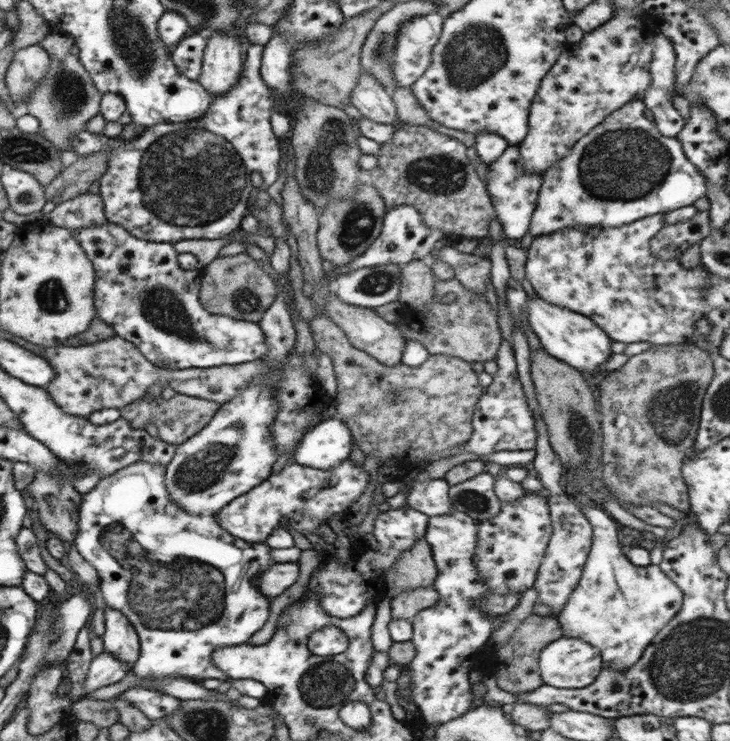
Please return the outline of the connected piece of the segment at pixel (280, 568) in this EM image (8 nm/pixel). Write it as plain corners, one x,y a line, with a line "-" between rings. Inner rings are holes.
290,562
276,563
266,568
265,572
261,572
256,581
257,590
265,598
274,599
295,584
298,576
298,564

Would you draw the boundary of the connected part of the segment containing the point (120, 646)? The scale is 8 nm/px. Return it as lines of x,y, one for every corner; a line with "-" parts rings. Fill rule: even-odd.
102,605
105,615
106,632
101,636
104,641
104,652
128,663
133,668
139,657
139,637
132,623
122,612

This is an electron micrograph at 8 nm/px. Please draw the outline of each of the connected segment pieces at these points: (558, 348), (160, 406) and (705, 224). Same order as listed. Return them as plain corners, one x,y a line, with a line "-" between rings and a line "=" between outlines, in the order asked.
528,297
528,322
538,336
542,348
561,362
580,372
598,372
596,367
612,354
612,340
591,318
564,307
559,307
540,297
=
176,393
173,397
169,395
168,400
164,399
162,396
149,396
142,395
138,400
135,400
133,403
126,405
120,409
121,416
126,418
130,422
132,428
146,428
148,424
154,424
159,430
159,438
164,440
164,442
179,445
182,444
185,440
188,440
194,434
198,434
202,428
214,418
214,414
220,408
220,404
214,402
214,400
206,400
202,398
196,398
194,396
188,396
185,394
=
698,211
698,214
692,217
684,223
664,226
650,242
652,255
658,259
672,259
707,238
713,230
710,227
709,211

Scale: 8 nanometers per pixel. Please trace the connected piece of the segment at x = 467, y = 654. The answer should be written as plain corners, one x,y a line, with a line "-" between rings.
454,510
444,516
430,517
426,528
426,539
431,546
432,556
437,567
438,577
434,590
439,593
439,600
430,609
423,609
411,621
413,636
411,644
415,647
416,656
407,665
412,679
413,702
420,711
420,721
428,724
446,724
464,717
478,703
472,693
469,673
478,663
479,649
488,642
493,632
497,616
484,612
482,602
487,598
489,588
484,580
478,583
479,570
474,565
474,554
478,544
478,522
463,512

